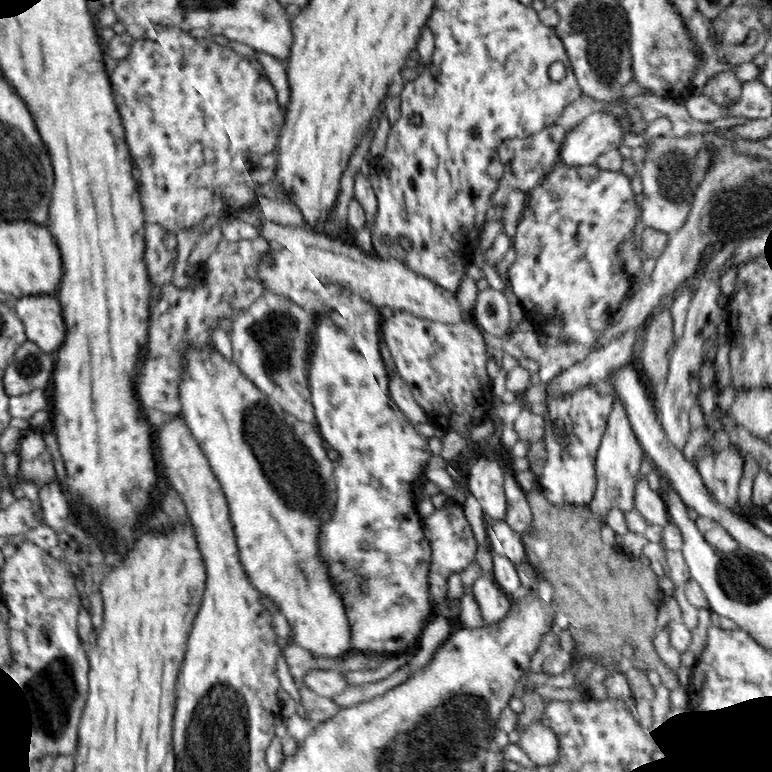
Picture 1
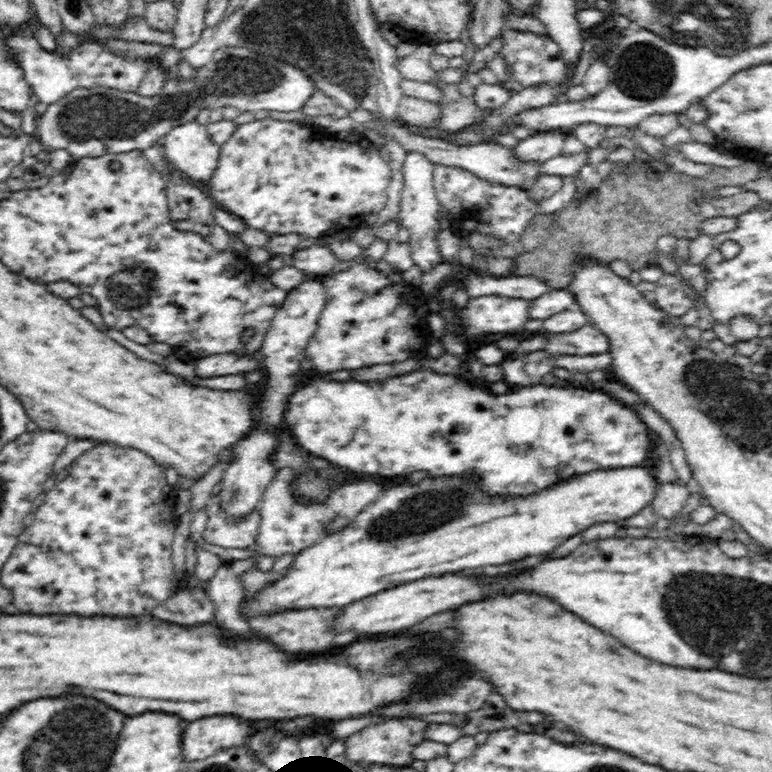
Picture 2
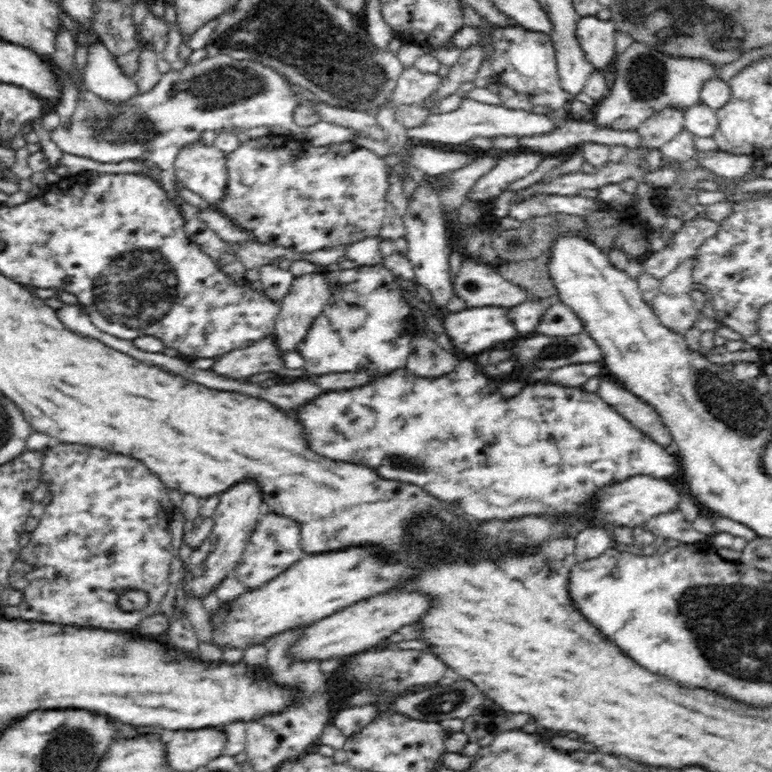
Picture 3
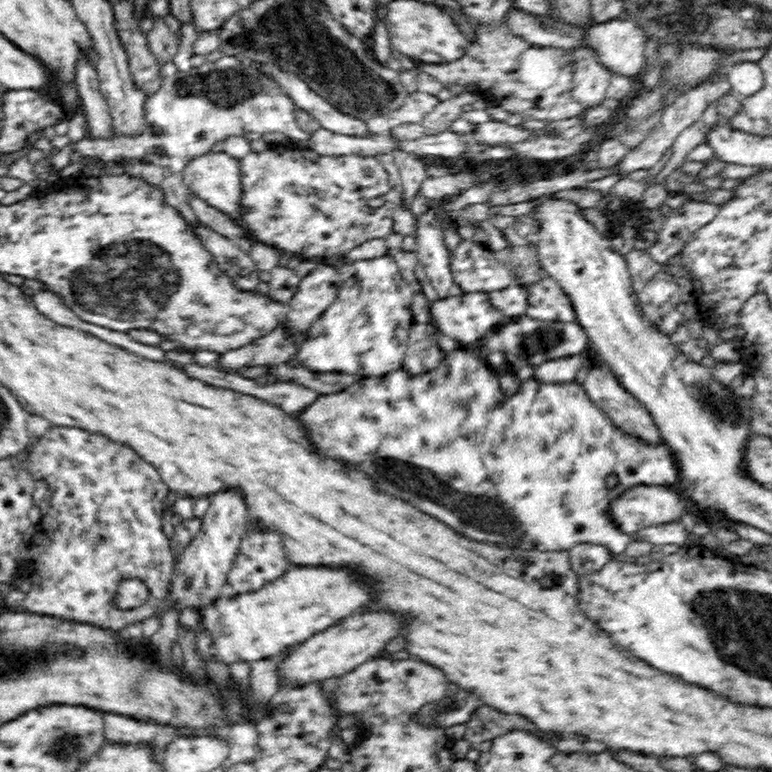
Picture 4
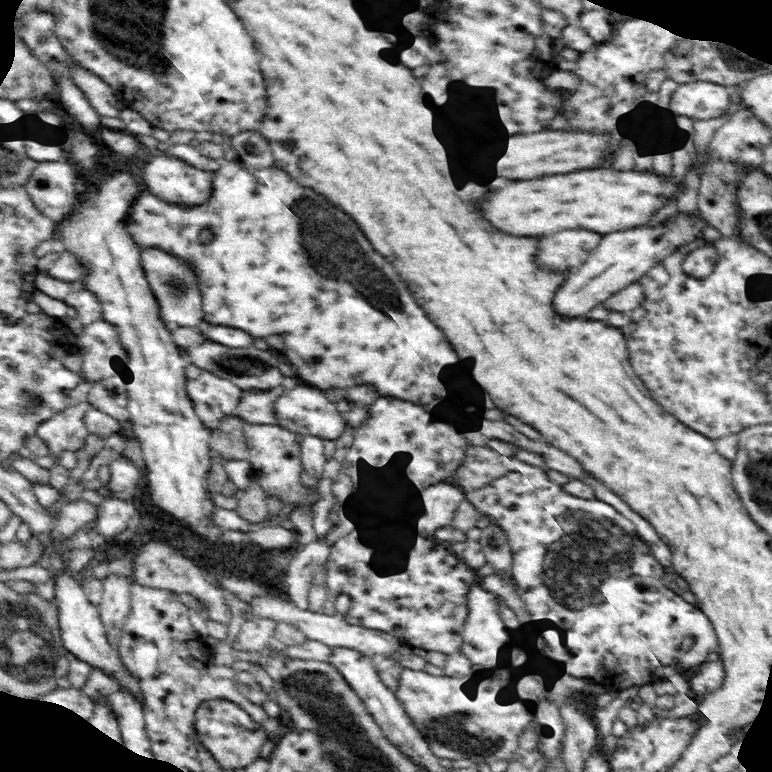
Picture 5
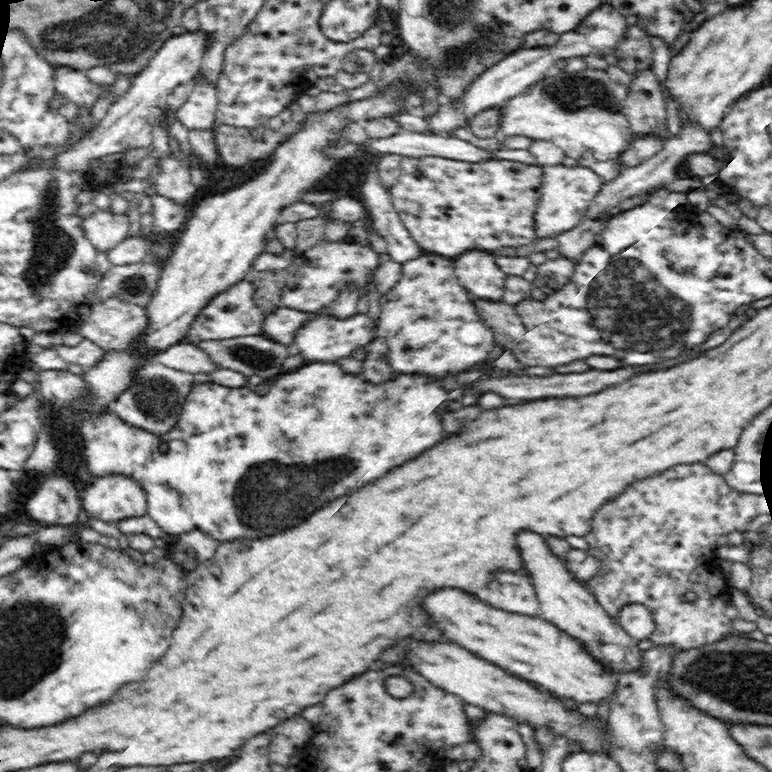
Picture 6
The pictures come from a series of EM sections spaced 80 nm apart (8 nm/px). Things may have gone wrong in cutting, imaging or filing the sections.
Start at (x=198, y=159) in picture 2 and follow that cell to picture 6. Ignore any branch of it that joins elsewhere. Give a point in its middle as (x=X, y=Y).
(x=567, y=189)

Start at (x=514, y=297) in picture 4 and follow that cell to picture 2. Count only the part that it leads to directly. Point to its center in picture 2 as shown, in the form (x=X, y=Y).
(x=558, y=300)

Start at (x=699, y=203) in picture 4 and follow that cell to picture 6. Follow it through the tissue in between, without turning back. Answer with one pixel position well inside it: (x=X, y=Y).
(x=105, y=230)

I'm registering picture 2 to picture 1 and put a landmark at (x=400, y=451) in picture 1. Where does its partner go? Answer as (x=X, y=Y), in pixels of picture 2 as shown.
(x=428, y=399)

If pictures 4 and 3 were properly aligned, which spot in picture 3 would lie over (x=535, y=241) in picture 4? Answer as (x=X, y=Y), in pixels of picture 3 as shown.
(x=539, y=257)

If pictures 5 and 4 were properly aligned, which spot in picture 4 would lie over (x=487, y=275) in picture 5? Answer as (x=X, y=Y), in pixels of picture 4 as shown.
(x=310, y=523)

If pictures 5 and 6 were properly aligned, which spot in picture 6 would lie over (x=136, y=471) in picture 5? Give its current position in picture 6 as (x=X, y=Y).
(x=183, y=221)

